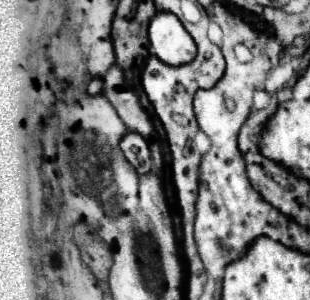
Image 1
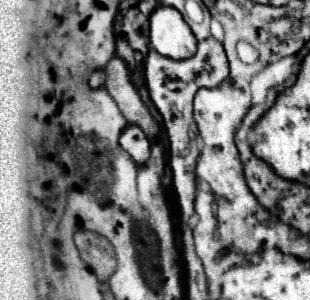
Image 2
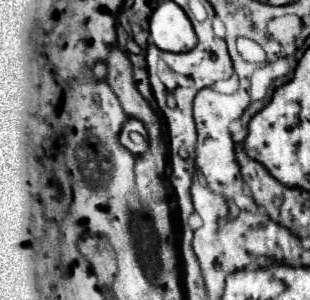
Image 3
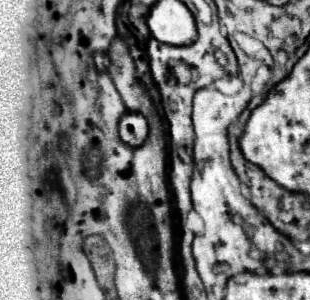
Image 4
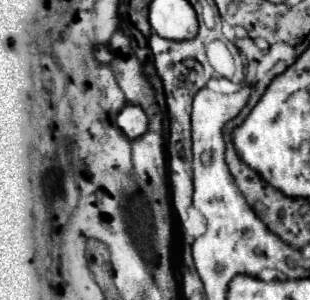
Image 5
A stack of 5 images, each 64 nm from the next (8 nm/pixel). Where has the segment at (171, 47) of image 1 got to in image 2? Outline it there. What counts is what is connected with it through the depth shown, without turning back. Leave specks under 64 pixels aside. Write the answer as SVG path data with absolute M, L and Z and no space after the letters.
M158 6L150 16L150 46L172 60L186 60L196 54L196 38L180 12Z

